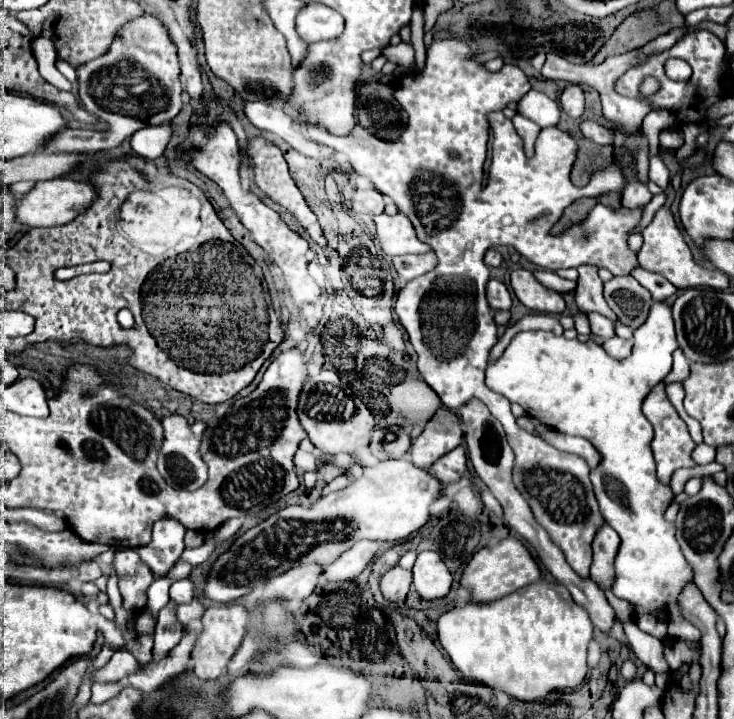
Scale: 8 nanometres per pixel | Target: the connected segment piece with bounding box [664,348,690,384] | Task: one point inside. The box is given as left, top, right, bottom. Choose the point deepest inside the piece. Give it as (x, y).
(680, 370)

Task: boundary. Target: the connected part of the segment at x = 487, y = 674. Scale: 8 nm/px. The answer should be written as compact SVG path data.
M546 578L528 584L500 600L488 604L468 602L462 608L444 612L438 618L438 642L450 656L452 664L472 682L484 684L492 690L502 690L518 700L532 702L544 698L552 690L566 690L578 686L586 678L586 648L592 638L592 622L584 608L580 608L570 592Z

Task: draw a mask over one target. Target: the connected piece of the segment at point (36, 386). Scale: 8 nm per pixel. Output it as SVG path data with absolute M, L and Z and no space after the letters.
M18 378L10 386L6 386L2 390L2 402L10 412L20 416L48 416L44 386L36 378Z

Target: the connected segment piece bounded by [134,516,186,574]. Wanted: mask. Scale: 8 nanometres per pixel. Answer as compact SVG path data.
M164 516L156 520L156 526L152 526L152 542L134 550L154 574L168 574L184 550L184 532L186 528L180 522Z

